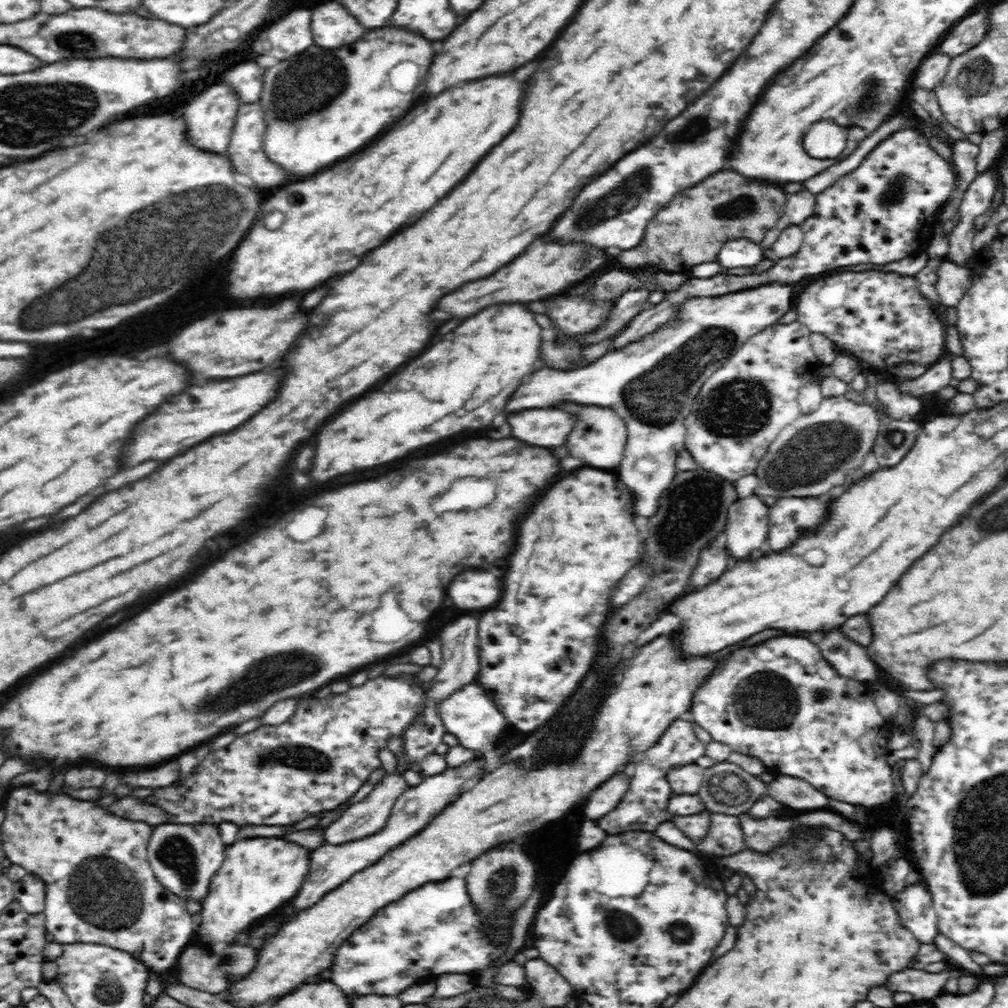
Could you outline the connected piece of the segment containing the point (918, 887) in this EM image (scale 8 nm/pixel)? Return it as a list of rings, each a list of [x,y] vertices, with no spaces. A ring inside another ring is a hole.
[[[922,882],[900,890],[894,896],[894,908],[900,914],[902,926],[908,928],[912,936],[918,938],[918,942],[934,942],[934,938],[939,934],[937,914],[931,894]]]

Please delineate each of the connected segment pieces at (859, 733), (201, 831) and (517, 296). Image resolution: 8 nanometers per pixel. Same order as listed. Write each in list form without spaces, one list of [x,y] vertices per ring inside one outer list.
[[[780,636],[780,638],[770,638],[762,644],[756,646],[746,646],[740,648],[736,652],[732,652],[721,663],[717,670],[713,670],[713,674],[709,675],[700,688],[693,692],[691,698],[691,706],[689,712],[694,717],[694,722],[698,726],[702,726],[706,732],[711,734],[712,740],[723,742],[730,746],[734,752],[742,752],[746,756],[754,756],[759,758],[766,766],[767,770],[775,770],[780,775],[788,775],[789,777],[800,778],[800,781],[808,782],[814,789],[824,793],[827,797],[838,802],[848,802],[848,804],[873,807],[878,804],[884,804],[892,800],[894,797],[894,778],[892,778],[892,766],[888,762],[887,756],[890,753],[886,746],[886,738],[892,730],[890,722],[886,721],[874,703],[874,698],[870,696],[870,690],[866,684],[852,679],[846,679],[836,673],[832,665],[824,659],[820,648],[815,642],[810,642],[806,638],[794,638],[794,636]]]
[[[208,823],[156,825],[147,848],[148,861],[156,879],[186,902],[199,902],[207,895],[210,879],[224,862],[224,852],[226,844],[218,834],[218,826]]]
[[[532,242],[526,250],[526,254],[518,256],[492,276],[476,282],[468,282],[462,288],[454,290],[452,294],[446,294],[438,302],[438,310],[452,314],[454,318],[472,316],[478,310],[490,306],[492,302],[524,302],[524,298],[540,300],[548,294],[558,294],[576,282],[590,276],[598,266],[602,266],[608,256],[606,249],[596,249],[595,246],[584,246],[584,243],[570,246],[540,246],[540,242]]]

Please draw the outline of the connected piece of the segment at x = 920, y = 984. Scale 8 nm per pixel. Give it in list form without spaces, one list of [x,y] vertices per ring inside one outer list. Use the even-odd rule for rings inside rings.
[[[946,968],[938,974],[930,974],[924,970],[902,970],[902,972],[894,972],[886,986],[892,992],[910,992],[914,994],[914,1000],[922,1000],[922,998],[934,998],[938,993],[943,992],[944,984],[948,978],[960,978],[964,974],[959,968]]]

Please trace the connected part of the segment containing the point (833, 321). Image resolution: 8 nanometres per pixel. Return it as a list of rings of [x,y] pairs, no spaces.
[[[861,271],[861,272],[844,272],[842,276],[832,276],[832,278],[820,278],[816,280],[814,284],[809,284],[808,288],[804,288],[804,292],[800,294],[798,298],[798,304],[796,304],[796,312],[798,314],[797,320],[804,323],[810,329],[810,332],[820,332],[820,334],[825,334],[838,348],[839,352],[844,352],[846,355],[850,355],[858,362],[861,359],[868,362],[873,368],[872,371],[877,371],[882,375],[886,374],[888,369],[893,366],[899,365],[900,363],[916,363],[920,365],[930,366],[936,363],[943,355],[942,350],[945,348],[945,326],[937,317],[934,310],[932,310],[932,305],[928,298],[924,298],[917,287],[917,282],[914,276],[900,275],[893,271]]]

